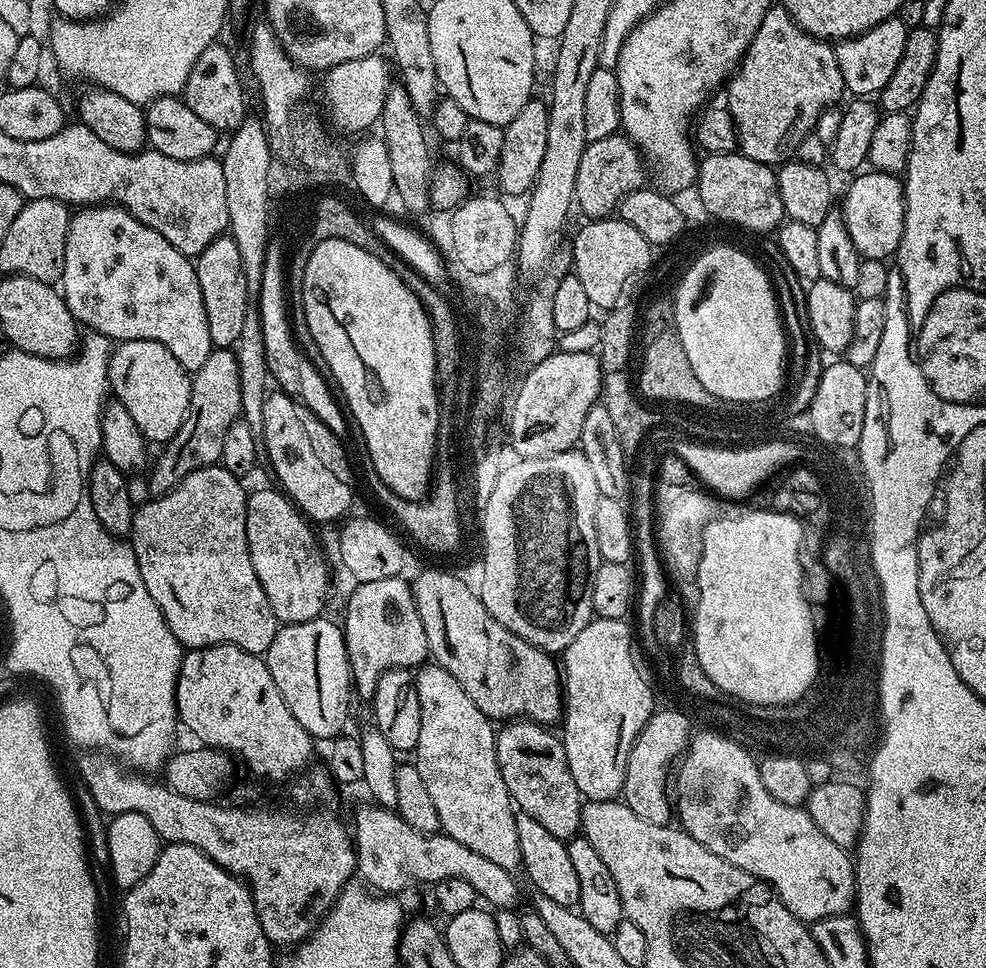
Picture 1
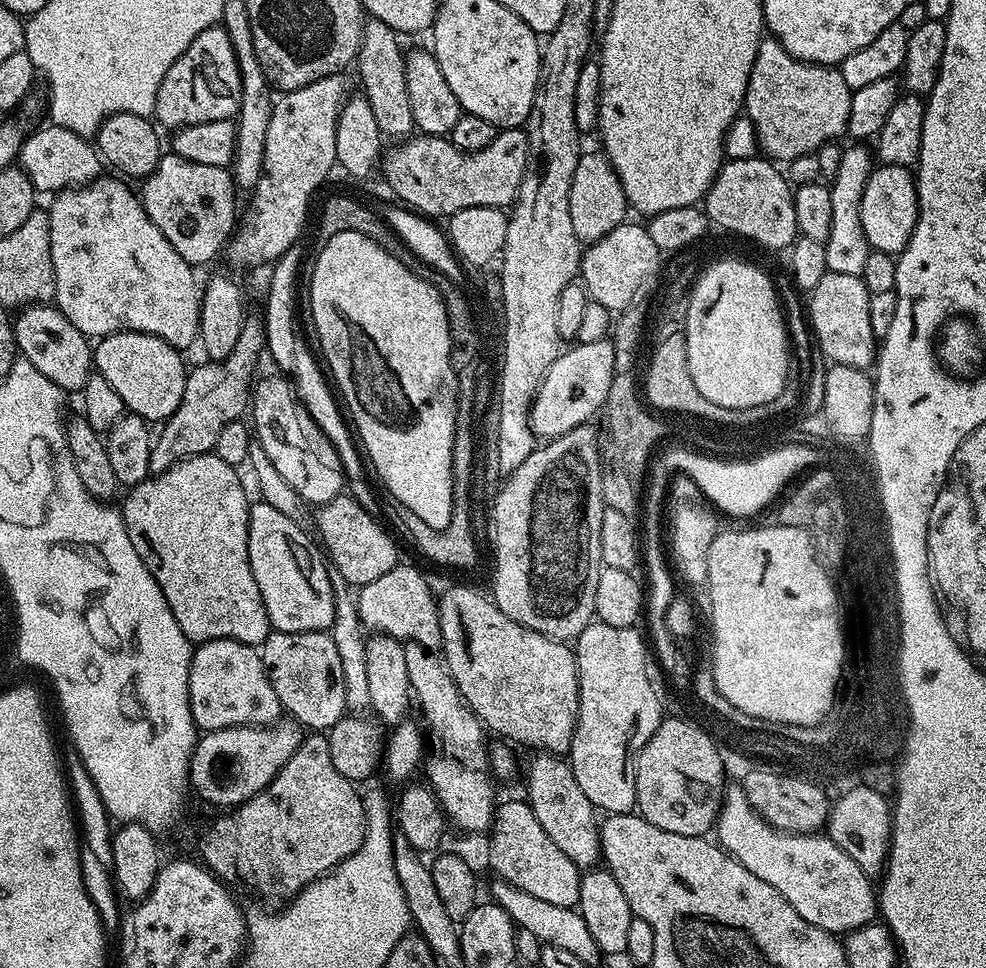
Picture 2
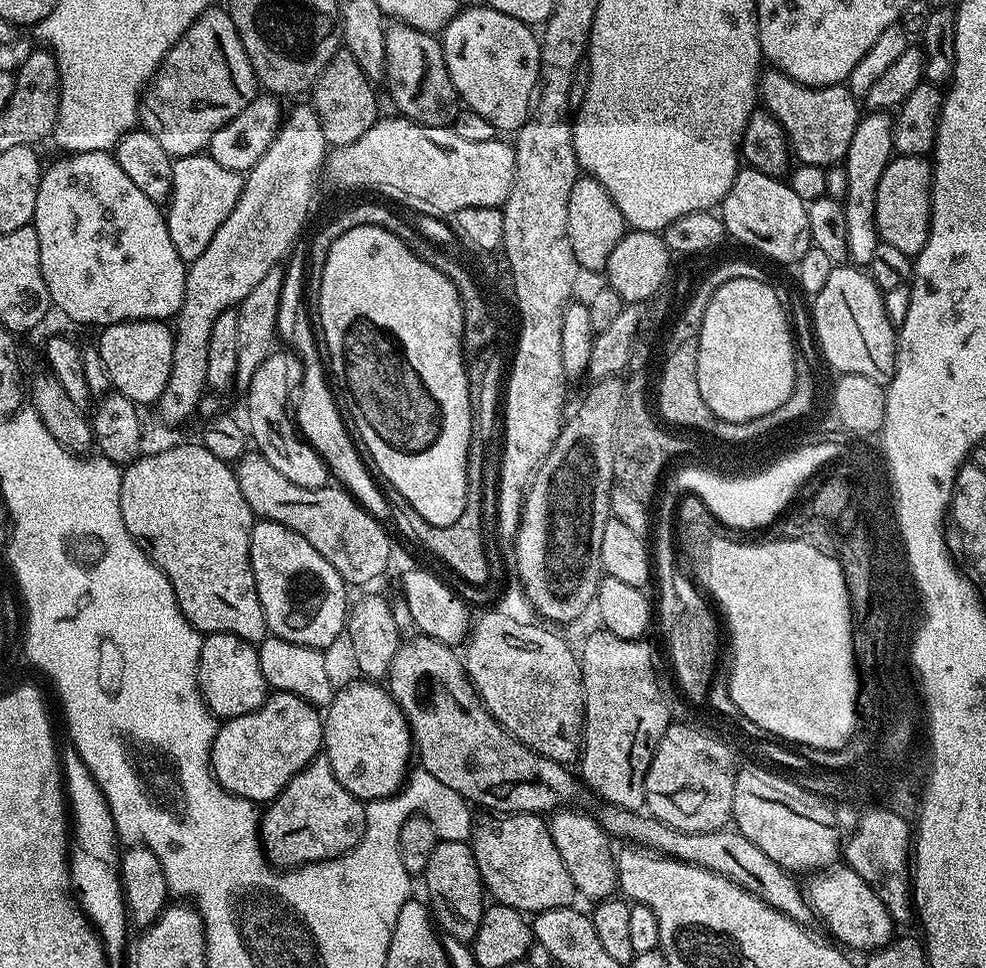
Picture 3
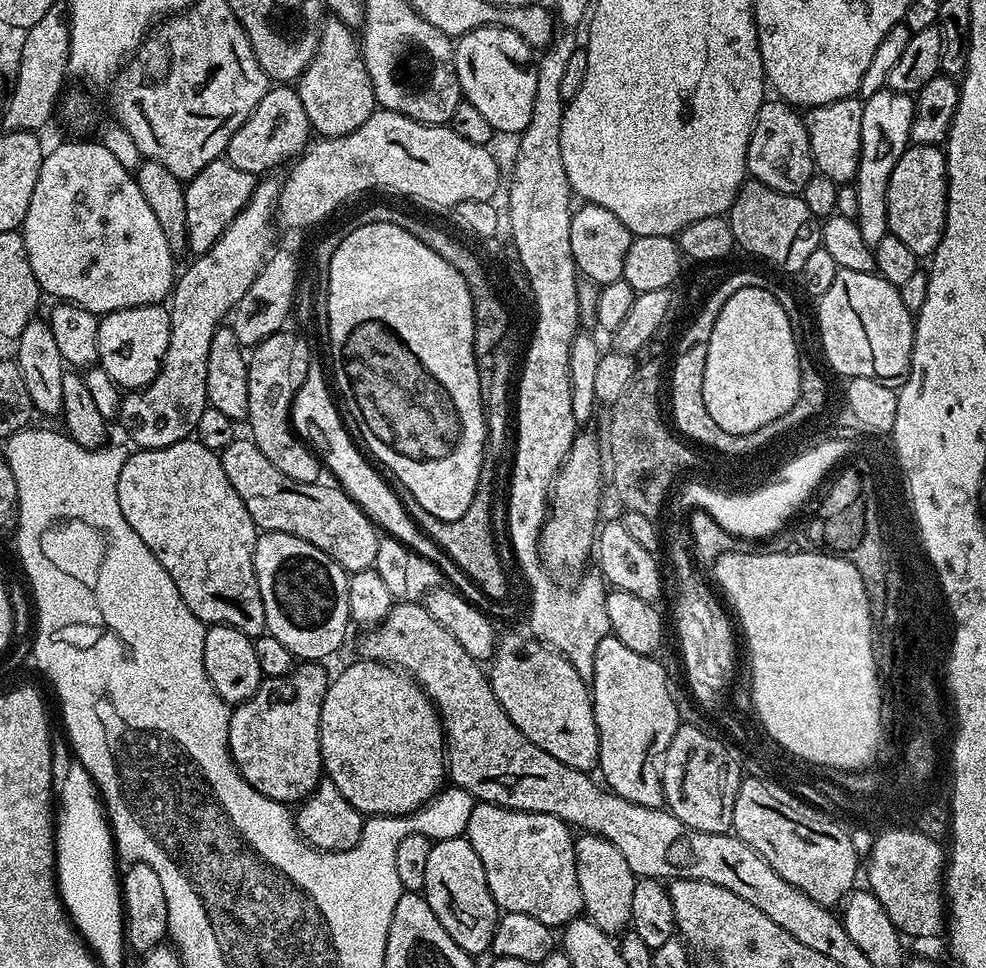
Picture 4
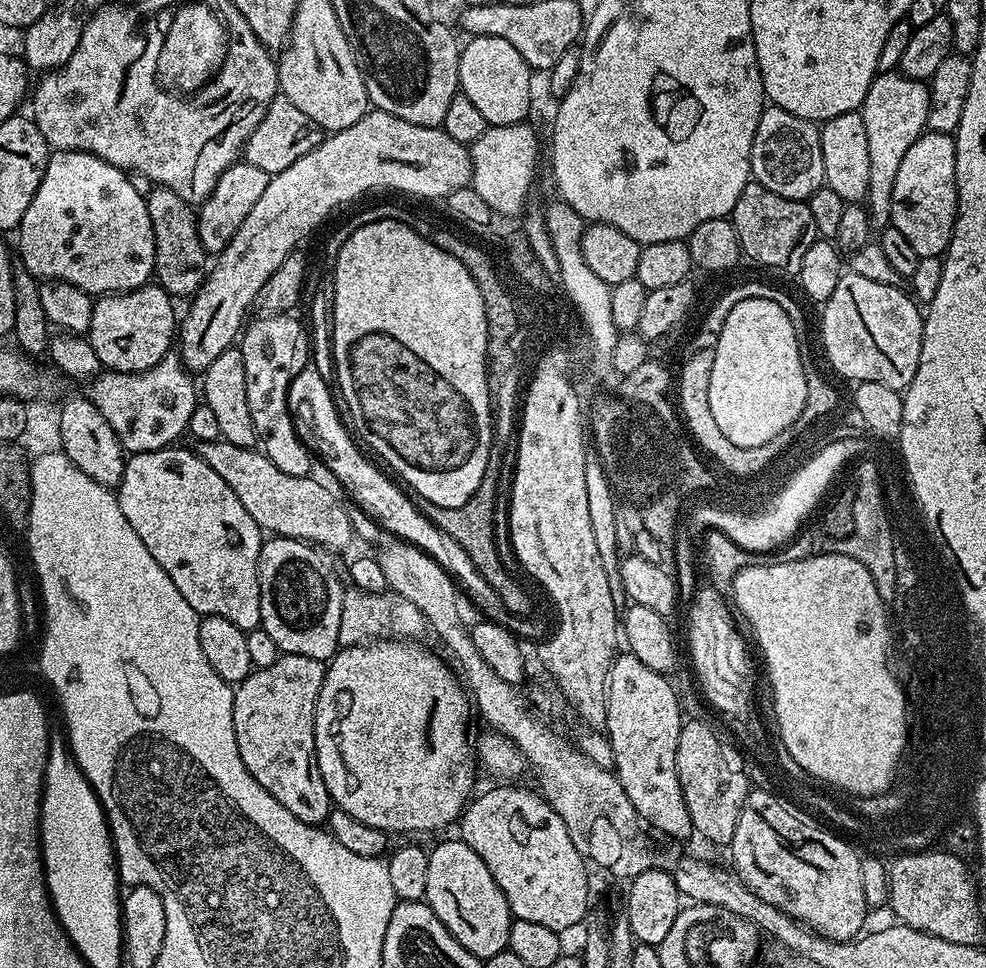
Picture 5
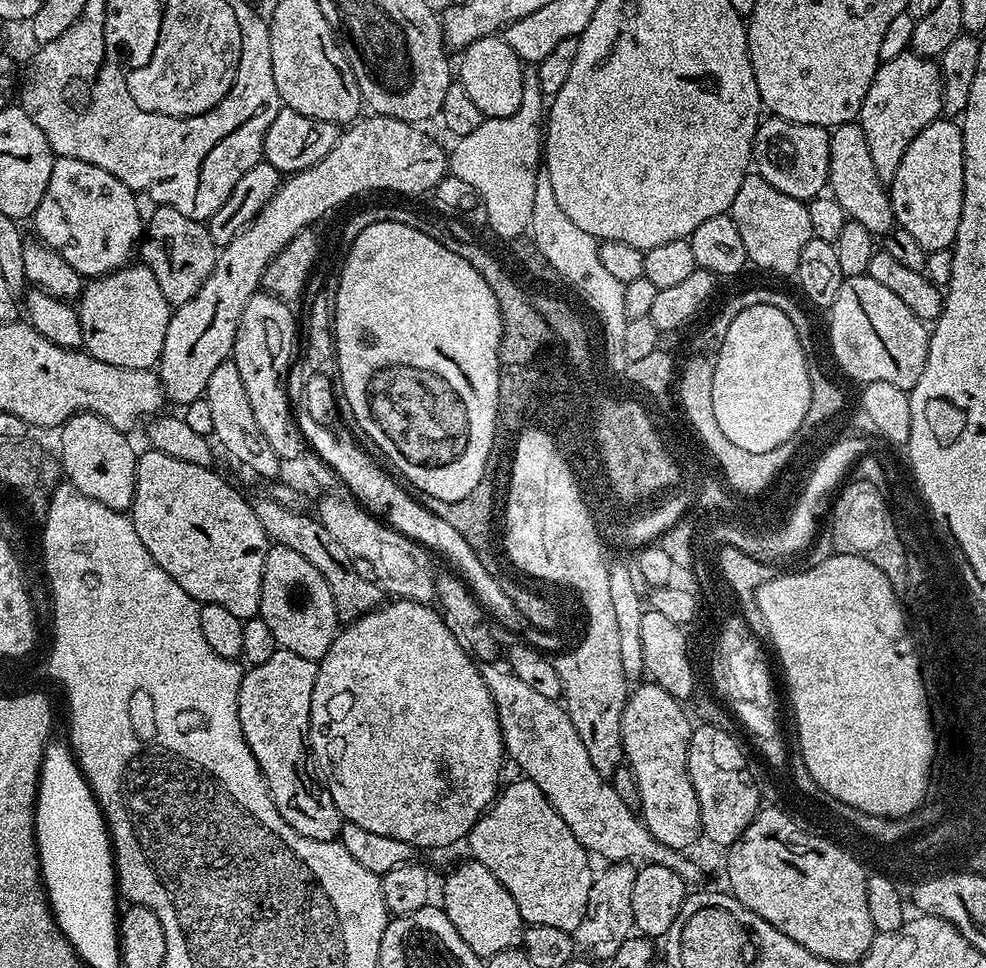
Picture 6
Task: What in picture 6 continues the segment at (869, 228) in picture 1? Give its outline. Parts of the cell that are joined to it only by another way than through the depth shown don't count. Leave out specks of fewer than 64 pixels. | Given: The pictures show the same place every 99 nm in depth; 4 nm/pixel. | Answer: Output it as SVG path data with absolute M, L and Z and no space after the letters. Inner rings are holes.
M955 119L930 122L908 143L898 174L890 182L890 195L895 223L927 252L955 244L964 197L964 129Z

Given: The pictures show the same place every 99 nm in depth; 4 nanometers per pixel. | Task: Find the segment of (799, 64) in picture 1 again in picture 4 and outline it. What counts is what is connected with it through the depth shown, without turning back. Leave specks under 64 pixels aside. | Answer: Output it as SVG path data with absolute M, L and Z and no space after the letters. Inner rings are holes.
M847 96L826 106L807 109L802 119L810 138L810 150L815 171L830 178L838 186L848 186L855 181L860 151L862 150L862 110L864 101Z

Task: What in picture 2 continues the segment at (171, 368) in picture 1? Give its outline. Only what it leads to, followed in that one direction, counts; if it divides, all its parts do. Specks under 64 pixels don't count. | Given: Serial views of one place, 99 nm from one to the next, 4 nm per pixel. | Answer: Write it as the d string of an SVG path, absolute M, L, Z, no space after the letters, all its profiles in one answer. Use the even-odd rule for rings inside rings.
M115 332L103 337L94 348L94 368L122 398L125 409L149 422L167 422L180 409L186 367L181 353L161 336L145 332Z

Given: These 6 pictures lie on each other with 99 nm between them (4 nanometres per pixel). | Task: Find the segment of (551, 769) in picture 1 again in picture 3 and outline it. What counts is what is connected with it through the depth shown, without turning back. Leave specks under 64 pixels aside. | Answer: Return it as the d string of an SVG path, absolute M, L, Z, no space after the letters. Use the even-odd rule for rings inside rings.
M565 806L551 813L549 828L555 846L566 863L566 870L571 874L572 884L582 896L592 898L594 902L609 899L619 887L617 876L616 850L613 841L603 825L594 817L584 812L575 812L572 806Z

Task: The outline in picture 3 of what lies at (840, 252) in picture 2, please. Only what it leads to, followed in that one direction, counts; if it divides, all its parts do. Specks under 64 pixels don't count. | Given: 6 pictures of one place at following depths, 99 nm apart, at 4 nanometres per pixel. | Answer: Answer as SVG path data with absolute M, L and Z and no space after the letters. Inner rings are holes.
M882 112L861 115L848 155L842 161L846 170L846 198L842 203L846 214L848 260L856 266L868 265L870 258L874 258L874 250L882 243L876 229L876 195L878 182L882 182L882 170L894 159L893 123L893 117Z

